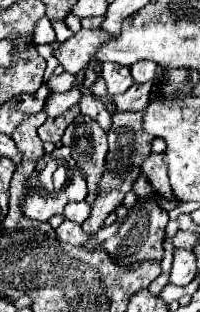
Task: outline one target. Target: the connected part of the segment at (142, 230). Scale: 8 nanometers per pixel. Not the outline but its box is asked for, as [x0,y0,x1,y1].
[102,175,168,265]

